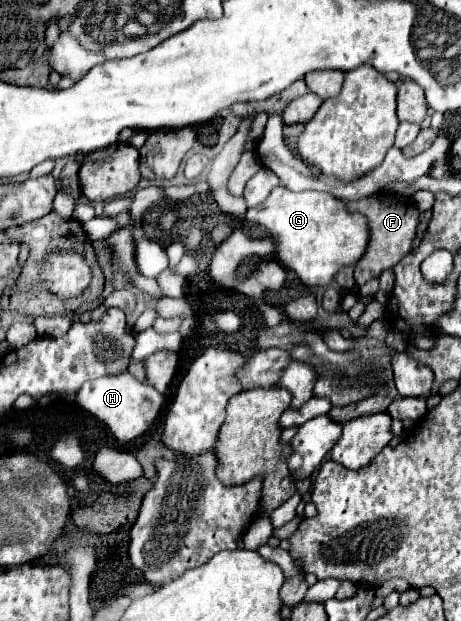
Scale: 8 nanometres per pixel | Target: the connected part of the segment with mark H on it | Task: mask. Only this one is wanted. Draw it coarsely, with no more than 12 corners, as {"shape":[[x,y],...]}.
{"shape":[[130,373],[84,383],[76,405],[120,443],[150,429],[164,405]]}

